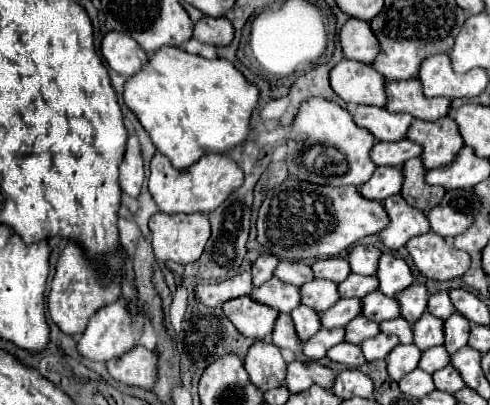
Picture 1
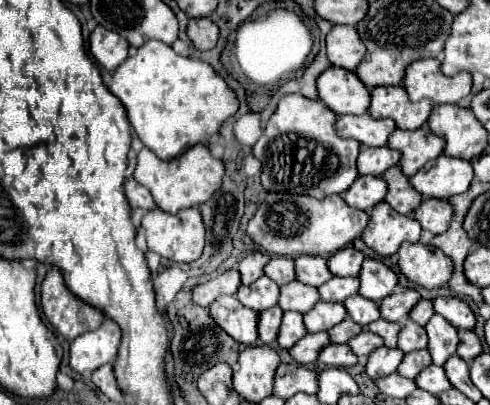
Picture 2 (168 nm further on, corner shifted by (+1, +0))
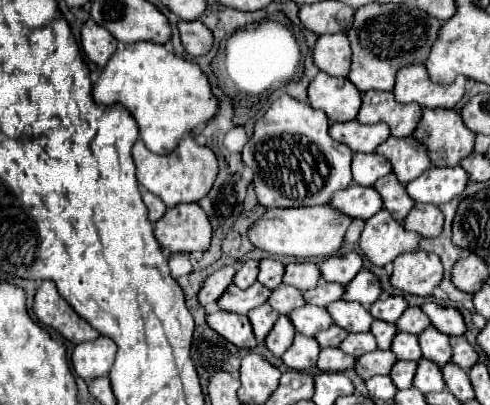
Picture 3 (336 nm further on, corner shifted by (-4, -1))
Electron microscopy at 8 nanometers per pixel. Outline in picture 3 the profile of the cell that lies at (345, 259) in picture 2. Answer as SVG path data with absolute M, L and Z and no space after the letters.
M345 253L345 255L335 255L325 259L319 265L319 271L323 281L345 285L361 271L361 267L363 267L363 261L357 253Z

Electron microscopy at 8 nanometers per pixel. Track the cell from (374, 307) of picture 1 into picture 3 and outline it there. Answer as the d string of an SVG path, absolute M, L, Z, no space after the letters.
M337 301L337 303L329 303L327 311L333 319L333 325L337 327L345 327L345 331L349 333L361 333L361 331L369 331L373 317L369 315L369 311L359 305L359 303L349 303L349 301Z

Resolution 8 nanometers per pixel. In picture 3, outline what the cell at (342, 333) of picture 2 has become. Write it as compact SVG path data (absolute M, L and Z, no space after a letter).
M333 325L333 327L329 327L329 329L315 335L319 347L337 347L345 337L347 337L347 331L337 327L337 325Z

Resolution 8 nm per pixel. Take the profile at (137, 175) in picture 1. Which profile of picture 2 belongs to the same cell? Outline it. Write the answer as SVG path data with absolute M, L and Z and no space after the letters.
M126 178L124 194L126 194L132 208L146 208L146 210L154 208L154 200L152 200L150 190L144 188L140 182L136 182L134 178Z

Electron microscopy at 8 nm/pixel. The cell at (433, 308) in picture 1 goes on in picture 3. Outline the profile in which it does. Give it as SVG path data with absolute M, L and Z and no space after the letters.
M407 307L401 315L401 319L397 319L395 327L397 327L397 331L419 335L425 327L429 327L429 319L427 319L427 315L423 315L423 311L419 307Z

